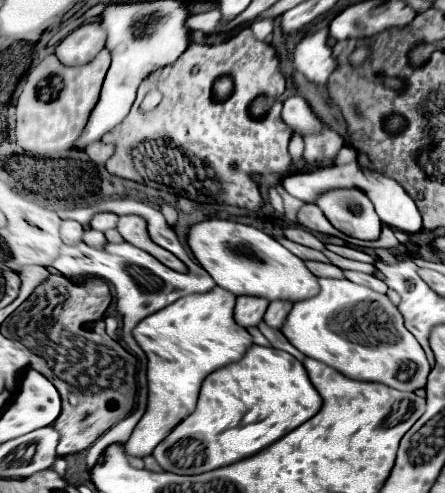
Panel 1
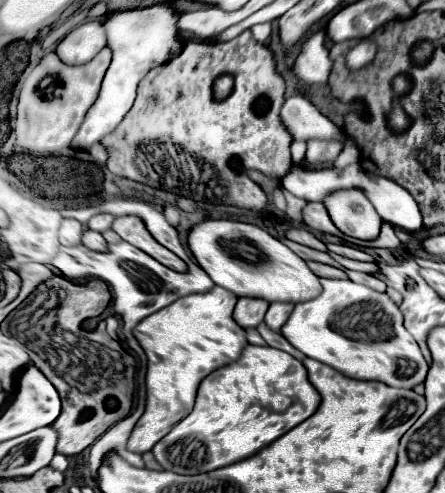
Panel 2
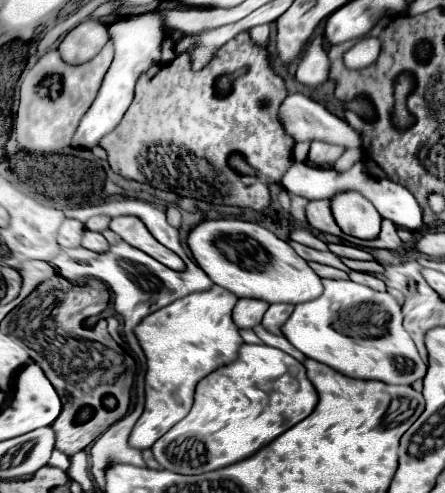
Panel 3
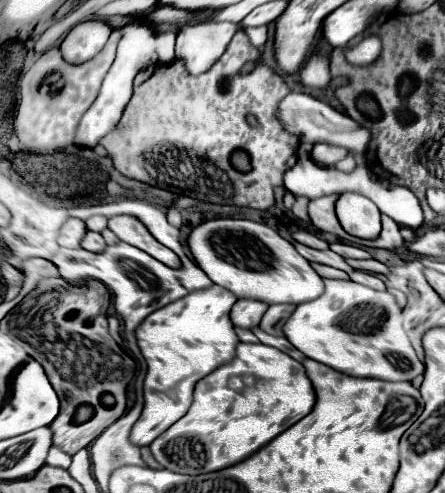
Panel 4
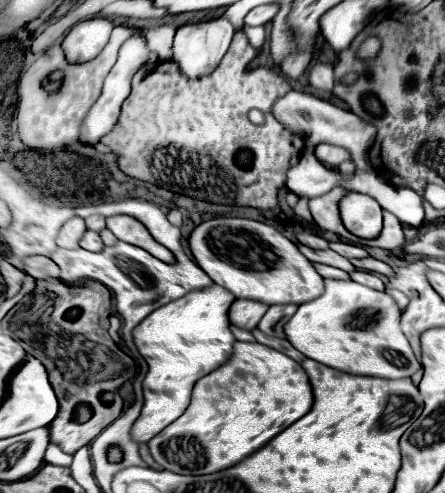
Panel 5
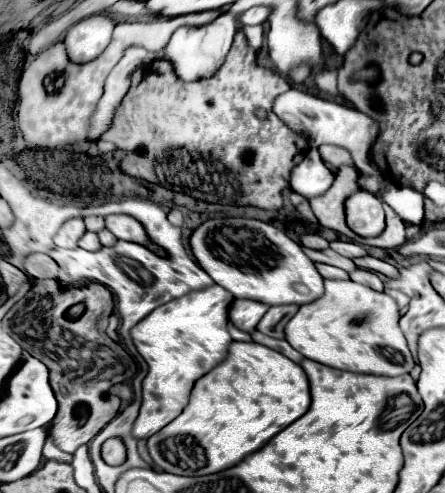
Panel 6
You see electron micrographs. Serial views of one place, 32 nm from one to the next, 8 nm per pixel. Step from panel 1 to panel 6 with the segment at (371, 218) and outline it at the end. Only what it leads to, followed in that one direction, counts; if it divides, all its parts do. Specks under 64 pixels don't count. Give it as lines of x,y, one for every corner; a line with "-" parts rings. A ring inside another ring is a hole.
358,190
348,198
346,204
348,226
360,236
378,236
386,228
384,204
370,192

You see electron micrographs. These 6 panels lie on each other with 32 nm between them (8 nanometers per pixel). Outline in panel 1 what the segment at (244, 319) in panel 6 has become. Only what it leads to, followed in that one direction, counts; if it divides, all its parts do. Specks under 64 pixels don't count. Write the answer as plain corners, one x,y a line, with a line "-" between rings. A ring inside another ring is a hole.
240,296
236,300
236,308
234,308
234,320
244,326
258,326
258,322
264,318
264,312
268,308
268,300
264,298
252,298
252,296

